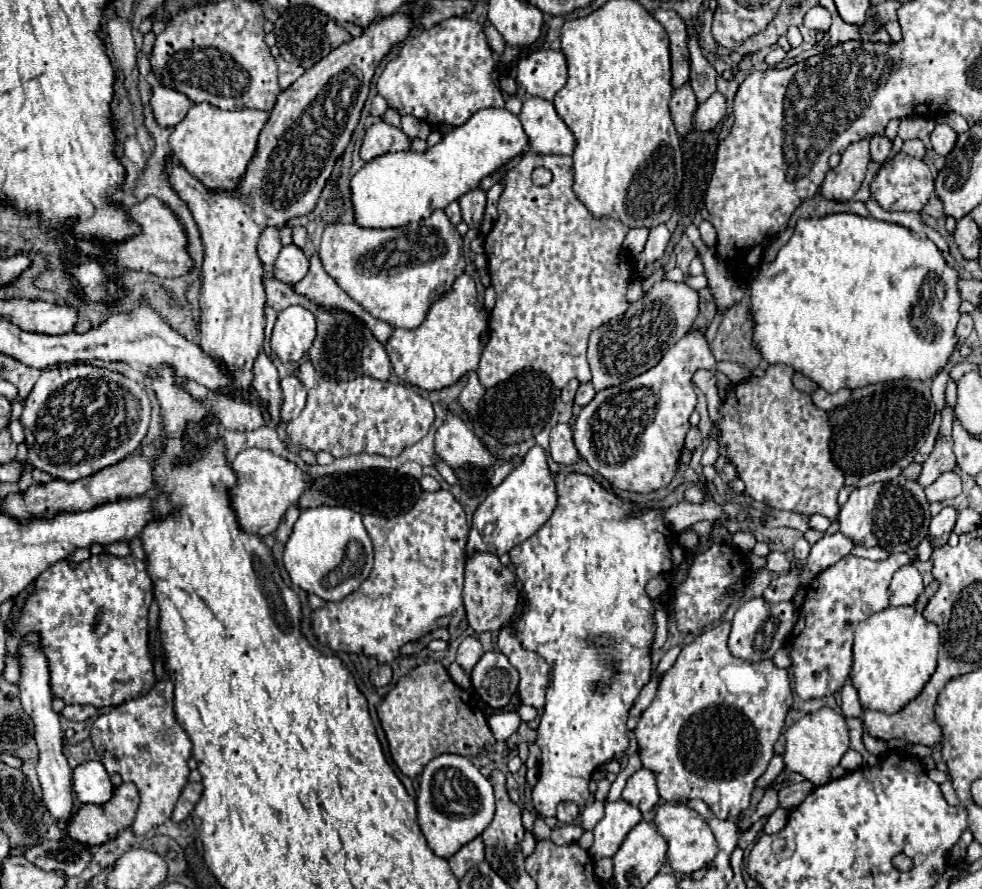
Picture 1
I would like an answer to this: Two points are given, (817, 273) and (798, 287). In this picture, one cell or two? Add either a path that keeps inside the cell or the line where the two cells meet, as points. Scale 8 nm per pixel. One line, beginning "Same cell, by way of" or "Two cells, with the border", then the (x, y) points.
Same cell, by way of (805, 286)

